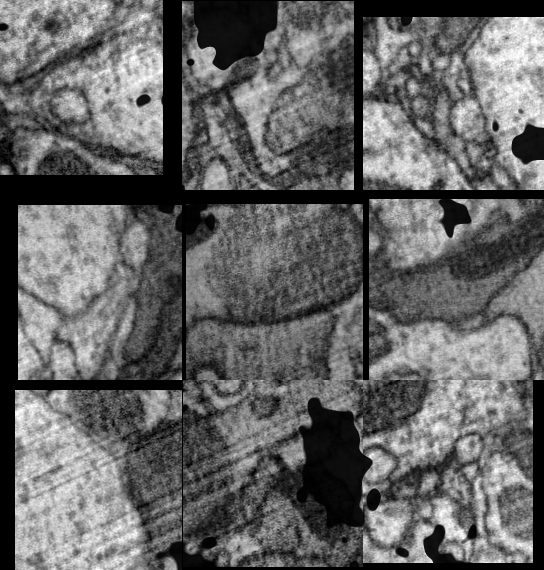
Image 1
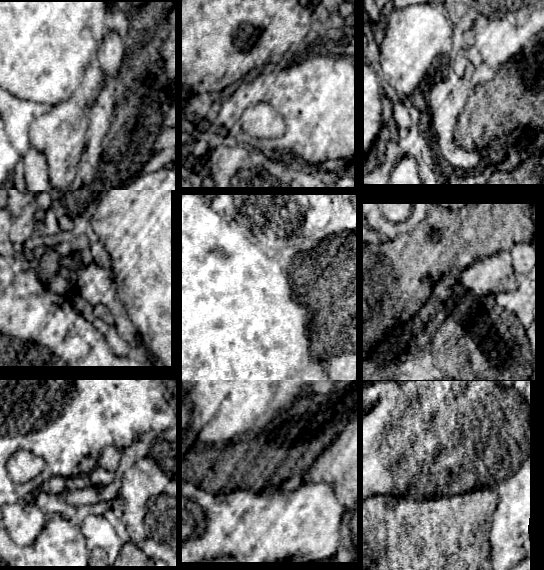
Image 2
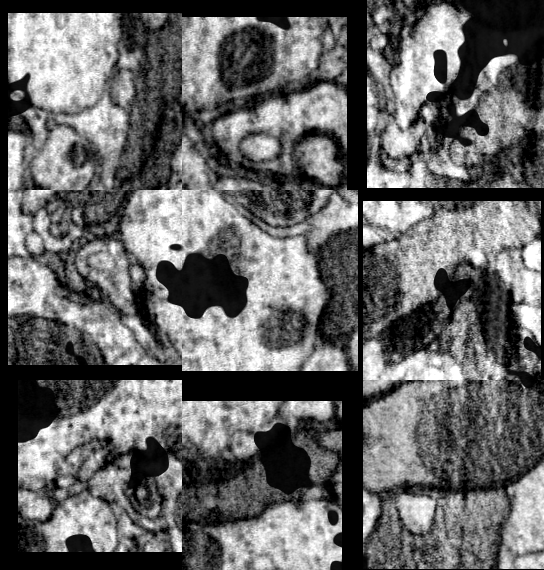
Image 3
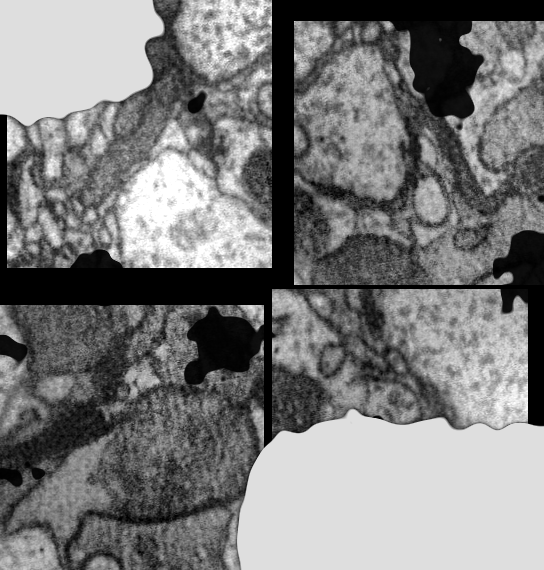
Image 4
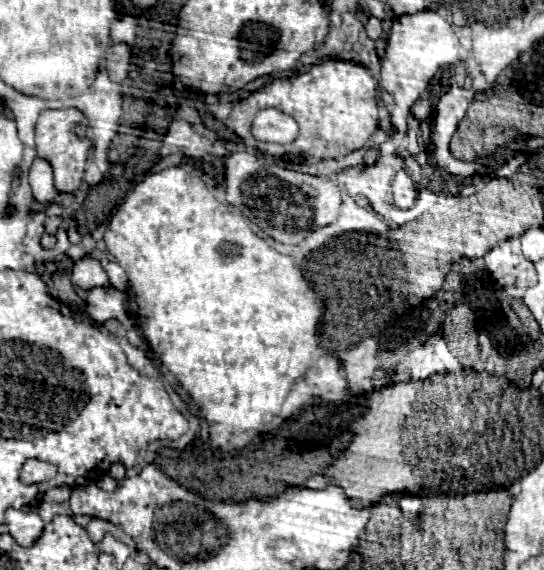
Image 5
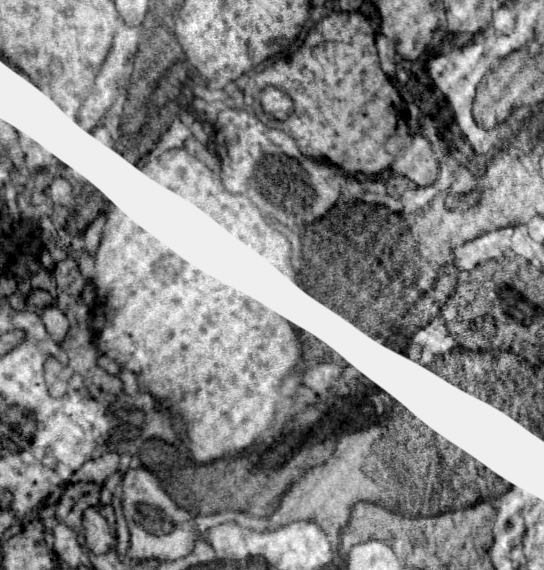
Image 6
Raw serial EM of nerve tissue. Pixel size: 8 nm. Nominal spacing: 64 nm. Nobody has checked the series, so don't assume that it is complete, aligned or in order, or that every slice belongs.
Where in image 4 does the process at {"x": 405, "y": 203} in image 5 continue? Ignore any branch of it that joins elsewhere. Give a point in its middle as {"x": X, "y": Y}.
{"x": 431, "y": 203}

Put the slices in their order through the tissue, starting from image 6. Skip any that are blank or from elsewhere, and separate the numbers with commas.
6, 4, 1, 2, 5, 3

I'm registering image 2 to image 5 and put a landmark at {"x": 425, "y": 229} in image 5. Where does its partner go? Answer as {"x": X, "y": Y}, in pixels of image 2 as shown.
{"x": 416, "y": 242}

